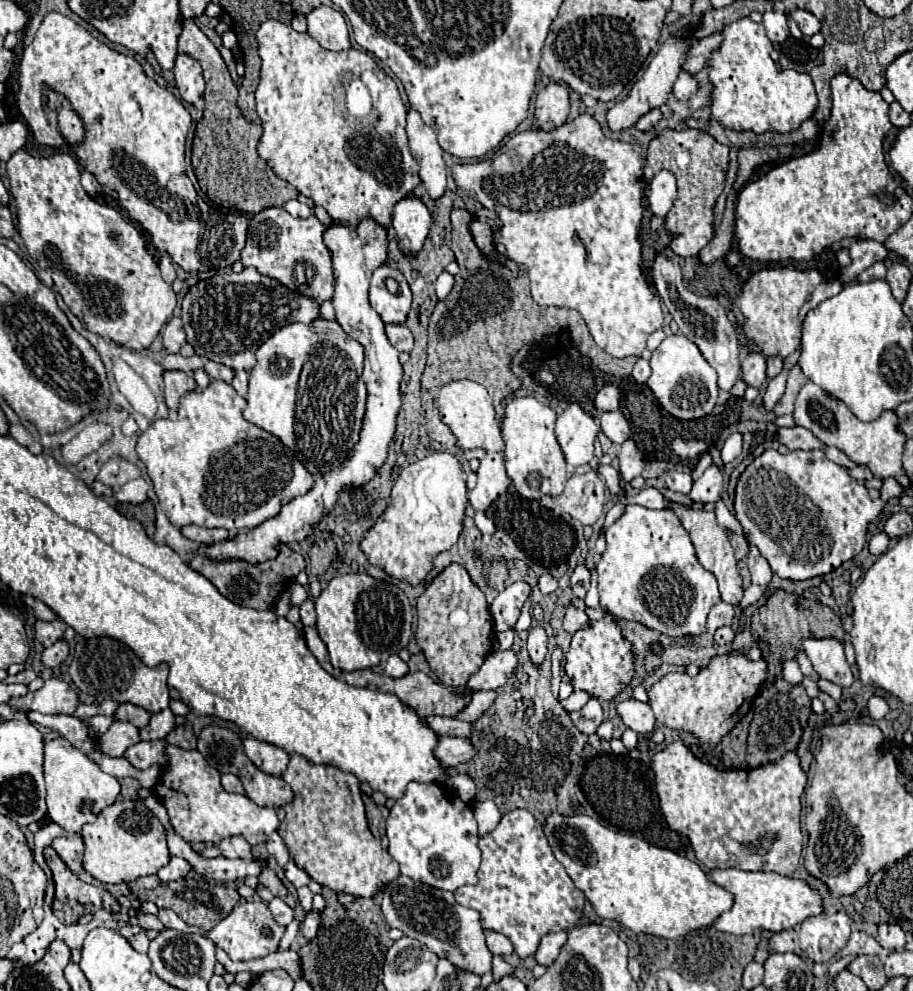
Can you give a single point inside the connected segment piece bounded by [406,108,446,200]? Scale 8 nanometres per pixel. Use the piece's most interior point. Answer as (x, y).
(423, 145)

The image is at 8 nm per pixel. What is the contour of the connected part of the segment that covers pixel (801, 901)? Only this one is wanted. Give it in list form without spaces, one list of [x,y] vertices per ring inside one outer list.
[[[714,868],[708,872],[708,880],[732,892],[734,904],[728,912],[714,920],[714,928],[730,934],[750,934],[752,930],[782,932],[798,926],[808,916],[822,912],[822,900],[816,890],[812,890],[804,880],[794,880],[778,876],[776,872],[744,872],[734,868]]]

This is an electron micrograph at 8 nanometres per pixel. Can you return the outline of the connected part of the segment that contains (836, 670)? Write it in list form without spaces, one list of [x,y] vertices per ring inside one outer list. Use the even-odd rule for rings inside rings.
[[[806,638],[802,640],[802,648],[812,662],[814,670],[820,678],[826,678],[838,686],[852,684],[852,670],[844,656],[844,646],[836,638]]]

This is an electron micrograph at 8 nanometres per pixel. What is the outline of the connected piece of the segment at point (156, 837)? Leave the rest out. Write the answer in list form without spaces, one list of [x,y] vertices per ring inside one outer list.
[[[116,800],[110,808],[104,808],[96,822],[82,826],[82,840],[84,840],[84,870],[104,884],[120,884],[120,882],[132,882],[140,876],[156,874],[168,860],[170,852],[166,848],[166,830],[160,824],[160,820],[144,806],[142,800]]]

